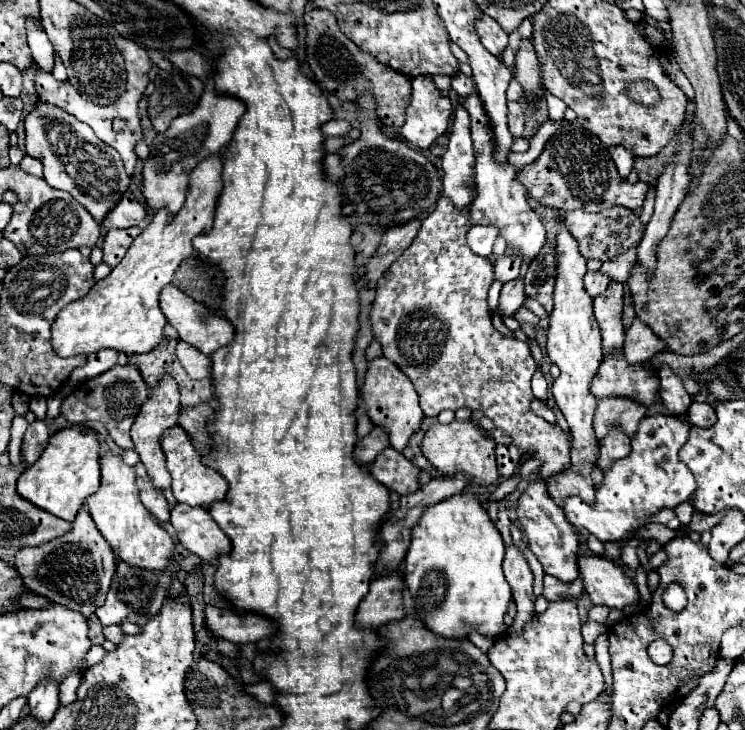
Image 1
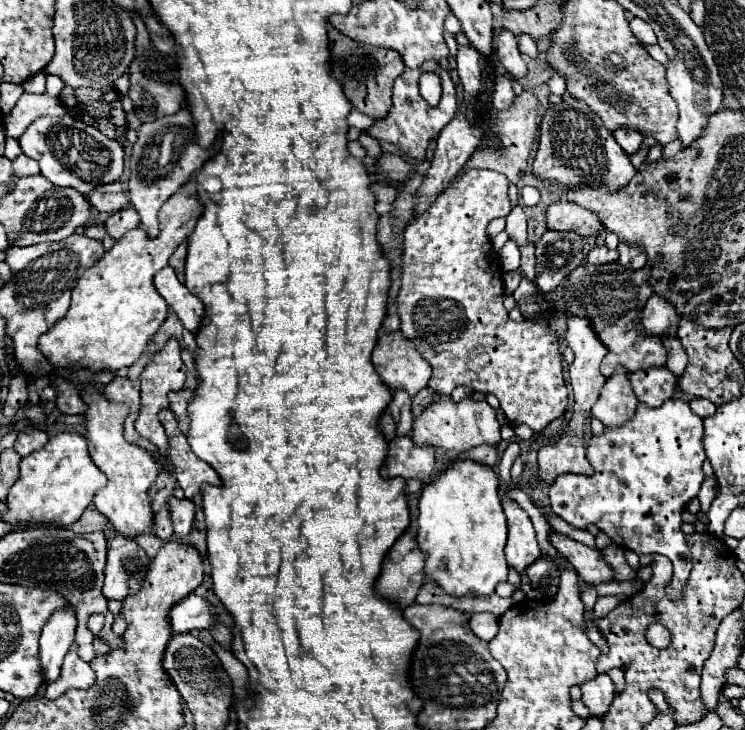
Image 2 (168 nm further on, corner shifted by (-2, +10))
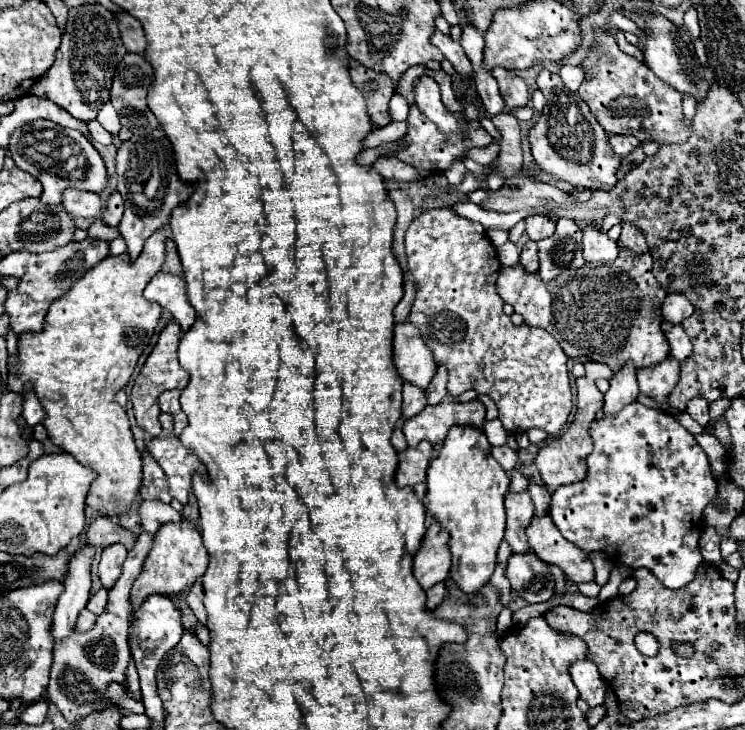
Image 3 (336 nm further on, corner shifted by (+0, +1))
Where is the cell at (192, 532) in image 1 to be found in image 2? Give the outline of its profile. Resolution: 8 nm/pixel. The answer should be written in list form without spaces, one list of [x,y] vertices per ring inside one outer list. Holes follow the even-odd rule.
[[[168,498],[166,500],[168,508],[170,508],[170,516],[172,516],[172,526],[174,526],[174,534],[184,538],[186,534],[190,534],[192,528],[192,518],[194,518],[194,510],[196,510],[196,502],[194,500],[178,500],[178,498]]]

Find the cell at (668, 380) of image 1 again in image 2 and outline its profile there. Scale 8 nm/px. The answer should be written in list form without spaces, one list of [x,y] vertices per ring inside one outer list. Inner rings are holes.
[[[666,334],[666,338],[662,338],[662,342],[668,350],[668,362],[666,362],[668,370],[672,370],[676,376],[680,376],[688,364],[688,356],[686,356],[684,346],[680,344],[680,340],[676,336],[668,336],[668,334]]]

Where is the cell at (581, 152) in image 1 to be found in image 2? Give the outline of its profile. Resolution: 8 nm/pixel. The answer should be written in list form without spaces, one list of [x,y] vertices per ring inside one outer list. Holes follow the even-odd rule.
[[[564,94],[562,102],[548,108],[540,120],[540,142],[534,160],[534,174],[560,188],[570,186],[606,186],[620,190],[636,174],[628,154],[618,146],[612,132],[606,130],[598,114],[586,102]]]

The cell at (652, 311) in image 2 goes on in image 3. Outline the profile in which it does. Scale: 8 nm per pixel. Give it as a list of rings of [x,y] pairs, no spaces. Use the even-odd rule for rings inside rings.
[[[668,293],[660,311],[662,311],[662,319],[672,325],[680,325],[686,317],[690,317],[694,313],[692,303],[686,297],[682,297],[680,293]]]

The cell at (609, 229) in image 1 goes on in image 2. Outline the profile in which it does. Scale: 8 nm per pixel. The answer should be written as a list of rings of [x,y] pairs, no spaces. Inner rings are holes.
[[[554,202],[546,208],[546,226],[548,230],[562,230],[562,232],[576,232],[580,236],[598,236],[604,228],[594,214],[586,212],[586,208],[574,206],[572,202]]]

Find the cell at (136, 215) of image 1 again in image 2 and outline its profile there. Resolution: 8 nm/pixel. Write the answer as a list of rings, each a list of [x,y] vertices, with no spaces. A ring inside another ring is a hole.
[[[120,182],[96,186],[94,190],[90,190],[86,194],[86,198],[92,208],[96,208],[98,212],[108,212],[108,214],[128,206],[128,198],[126,198],[126,192],[122,190]]]

